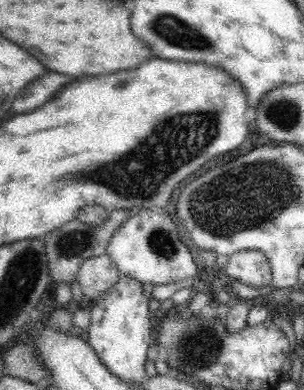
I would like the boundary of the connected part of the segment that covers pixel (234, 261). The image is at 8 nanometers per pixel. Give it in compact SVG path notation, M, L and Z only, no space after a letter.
M242 250L227 257L225 270L232 279L252 287L266 287L273 283L271 265L266 254L256 250Z

